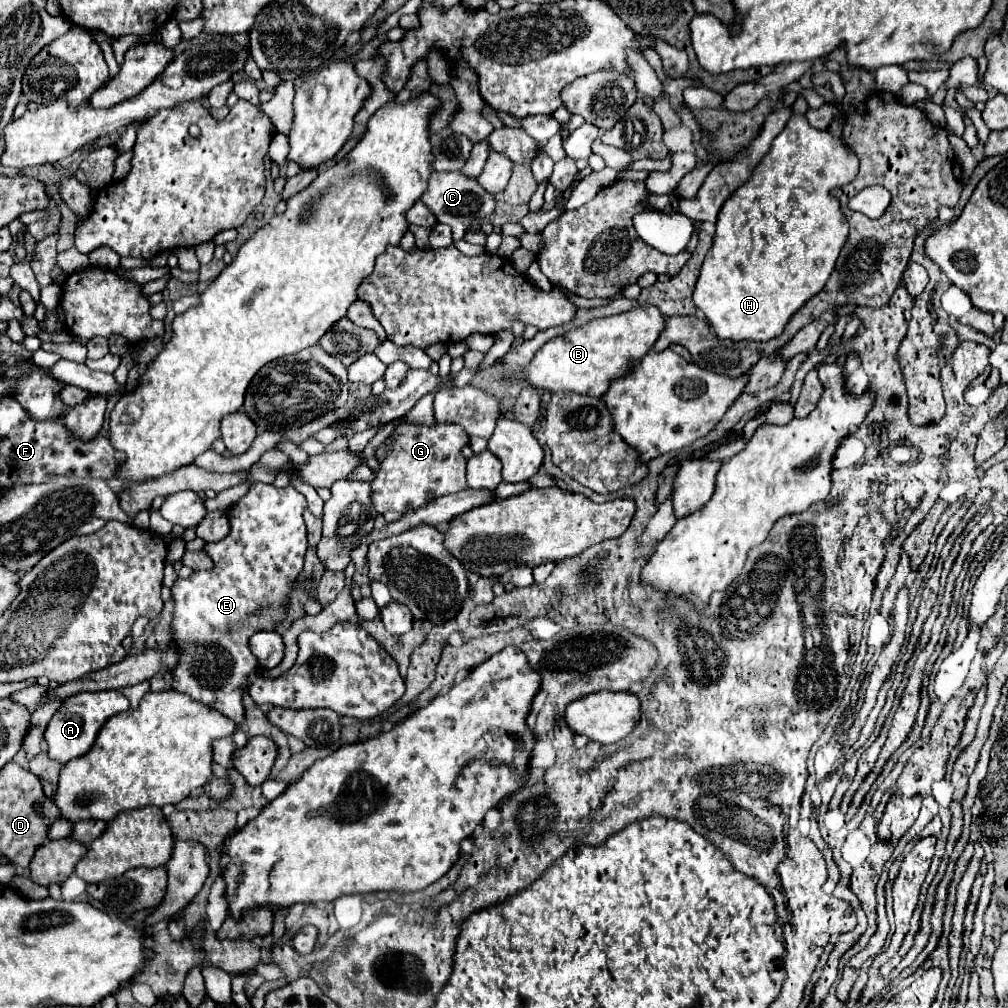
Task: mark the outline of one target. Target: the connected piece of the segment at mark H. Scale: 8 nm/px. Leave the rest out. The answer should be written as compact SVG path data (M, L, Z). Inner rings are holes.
M804 115L790 117L784 131L772 141L768 155L752 171L752 177L722 205L716 221L714 245L696 281L694 303L704 311L712 331L720 339L760 343L778 337L790 317L824 287L848 241L848 221L840 201L830 195L830 187L846 185L856 175L858 159L840 137L812 127Z

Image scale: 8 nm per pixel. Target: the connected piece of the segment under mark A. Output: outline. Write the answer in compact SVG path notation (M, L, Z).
M86 691L86 693L78 693L64 699L62 707L54 713L44 733L44 739L48 743L48 757L64 765L80 755L86 755L92 749L92 743L96 741L96 735L102 729L102 725L112 715L122 713L128 707L130 703L122 691L94 691L94 693Z

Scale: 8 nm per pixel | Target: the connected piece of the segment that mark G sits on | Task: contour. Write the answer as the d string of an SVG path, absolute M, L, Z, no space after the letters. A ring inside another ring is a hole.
M436 423L436 427L418 427L418 425L398 425L398 439L392 451L386 451L384 445L376 449L380 461L380 471L376 481L372 481L372 501L380 513L398 511L406 513L408 509L422 507L426 501L438 495L464 491L466 485L466 457L462 457L462 447L468 445L468 435L460 425Z

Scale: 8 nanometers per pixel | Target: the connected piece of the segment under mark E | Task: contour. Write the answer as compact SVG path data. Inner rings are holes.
M254 483L250 491L228 511L232 525L230 535L224 541L208 543L204 549L214 559L216 567L212 571L194 571L188 579L178 579L172 587L172 597L176 601L172 627L176 631L176 645L182 649L178 667L172 671L172 687L236 721L236 733L232 739L214 741L214 761L226 769L232 769L232 751L246 743L240 727L244 721L242 689L248 685L248 677L256 669L256 657L248 649L248 639L256 631L272 631L284 617L284 603L288 601L304 567L304 553L308 549L306 525L302 517L304 509L306 499L294 487L288 485L284 489L276 489L266 483Z

